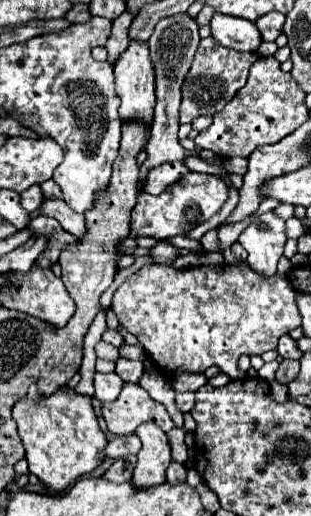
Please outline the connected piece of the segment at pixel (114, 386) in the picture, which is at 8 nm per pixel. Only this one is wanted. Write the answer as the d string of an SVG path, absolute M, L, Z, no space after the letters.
M96 373L94 375L94 387L96 387L96 399L100 399L102 403L112 403L114 399L118 399L124 381L116 375L116 373Z

